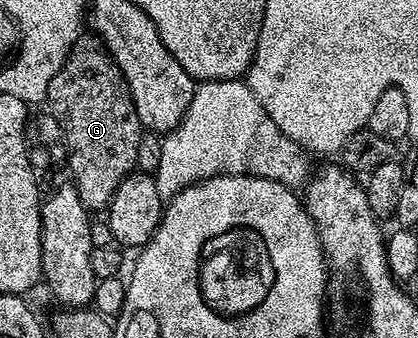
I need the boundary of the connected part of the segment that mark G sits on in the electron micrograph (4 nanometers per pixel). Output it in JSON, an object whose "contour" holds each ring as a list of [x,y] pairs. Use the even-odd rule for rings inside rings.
{"contour":[[[88,36],[78,41],[63,66],[59,68],[59,72],[51,76],[51,84],[44,97],[44,101],[49,102],[48,113],[59,124],[61,134],[65,138],[67,170],[73,173],[71,185],[79,192],[85,209],[90,212],[104,211],[115,196],[119,184],[123,184],[127,175],[134,173],[143,133],[127,80],[118,68],[117,61],[113,59],[112,53],[100,41],[98,42]]]}

